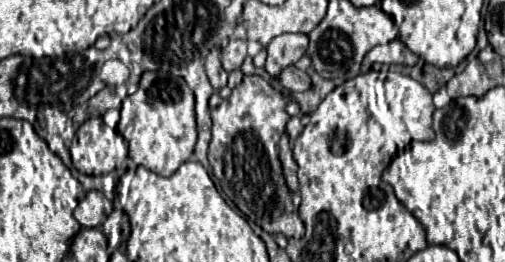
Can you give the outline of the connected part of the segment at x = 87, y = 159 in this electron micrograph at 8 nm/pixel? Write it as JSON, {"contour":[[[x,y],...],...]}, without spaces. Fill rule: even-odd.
{"contour":[[[90,118],[78,128],[76,138],[74,138],[72,146],[70,146],[70,154],[72,154],[74,168],[78,172],[102,176],[102,174],[112,172],[119,163],[127,158],[128,143],[118,131],[116,132],[115,129],[106,126],[102,122],[102,118]]]}

